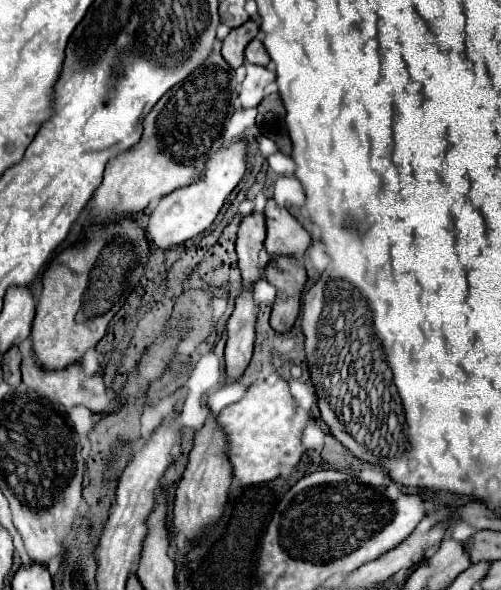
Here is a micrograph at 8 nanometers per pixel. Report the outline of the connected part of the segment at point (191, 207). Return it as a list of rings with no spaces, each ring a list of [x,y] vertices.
[[[237,139],[223,149],[219,149],[215,155],[209,157],[205,163],[205,173],[203,177],[197,179],[197,183],[175,189],[173,193],[161,197],[159,205],[153,209],[149,217],[149,227],[147,227],[147,237],[153,247],[167,249],[171,245],[183,243],[187,239],[193,239],[195,235],[203,233],[219,215],[227,195],[237,187],[241,177],[247,171],[247,141]]]

